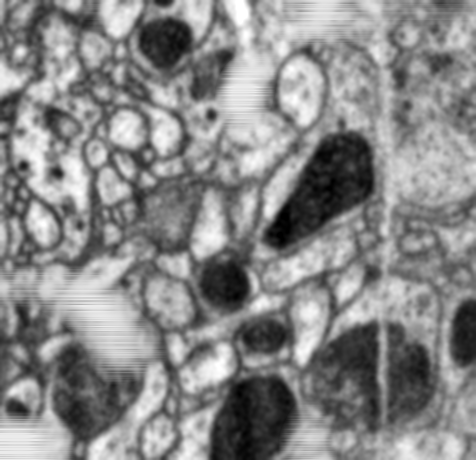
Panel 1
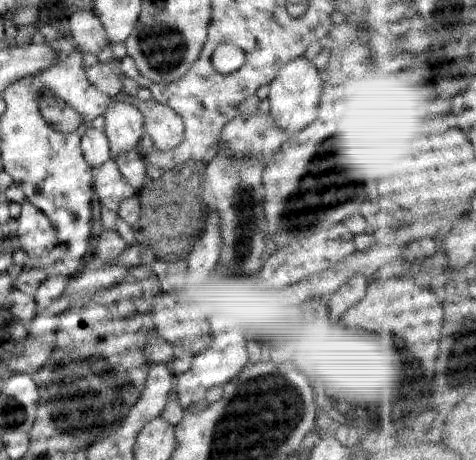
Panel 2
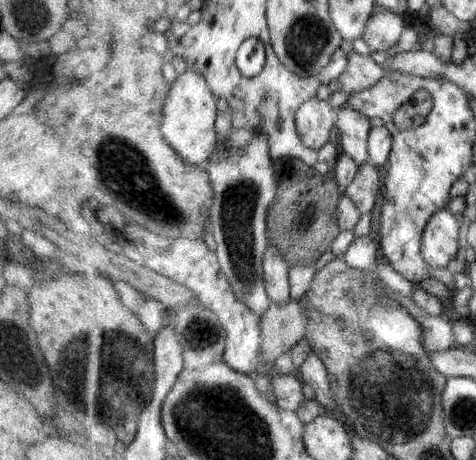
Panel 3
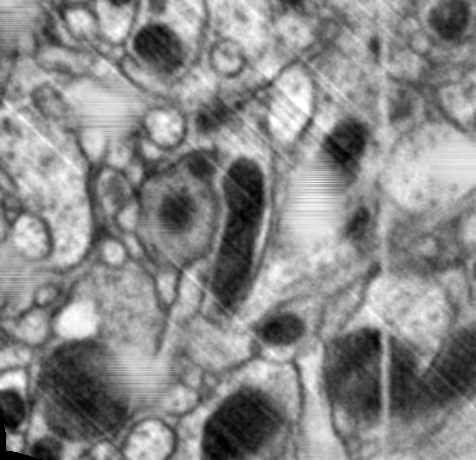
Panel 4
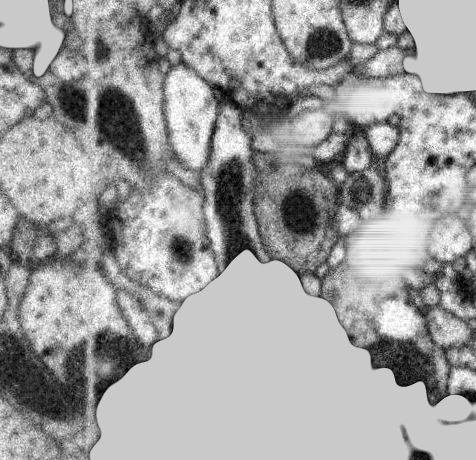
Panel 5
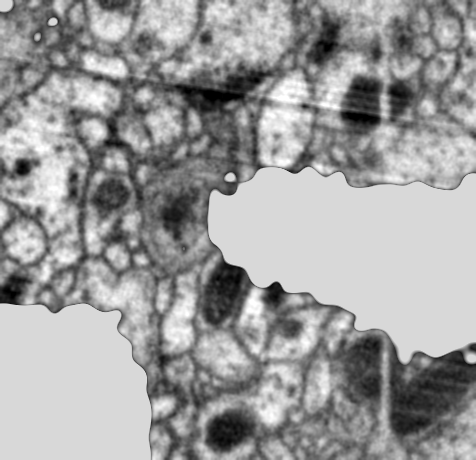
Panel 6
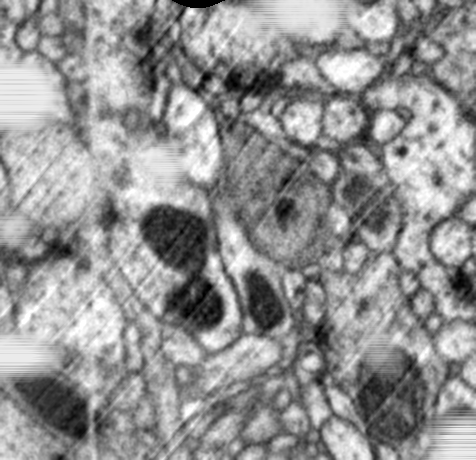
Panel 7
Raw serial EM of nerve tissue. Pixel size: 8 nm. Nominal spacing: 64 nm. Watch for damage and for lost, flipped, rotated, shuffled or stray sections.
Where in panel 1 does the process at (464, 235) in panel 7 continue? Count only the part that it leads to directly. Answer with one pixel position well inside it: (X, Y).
(41, 227)

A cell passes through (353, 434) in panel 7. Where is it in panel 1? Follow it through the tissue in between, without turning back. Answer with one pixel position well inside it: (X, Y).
(159, 432)

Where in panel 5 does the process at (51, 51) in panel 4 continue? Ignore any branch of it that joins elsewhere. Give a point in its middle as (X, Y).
(392, 62)

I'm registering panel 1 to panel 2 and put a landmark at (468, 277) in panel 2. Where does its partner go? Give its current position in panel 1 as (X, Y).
(468, 263)

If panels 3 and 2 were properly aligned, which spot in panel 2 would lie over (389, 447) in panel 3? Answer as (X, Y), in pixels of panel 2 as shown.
(87, 445)

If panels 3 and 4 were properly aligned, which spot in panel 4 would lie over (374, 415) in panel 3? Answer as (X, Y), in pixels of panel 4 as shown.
(102, 414)

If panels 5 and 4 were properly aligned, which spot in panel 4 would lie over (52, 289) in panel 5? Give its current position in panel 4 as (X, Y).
(423, 289)

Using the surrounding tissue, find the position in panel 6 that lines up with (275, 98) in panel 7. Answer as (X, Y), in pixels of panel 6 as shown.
(194, 103)

